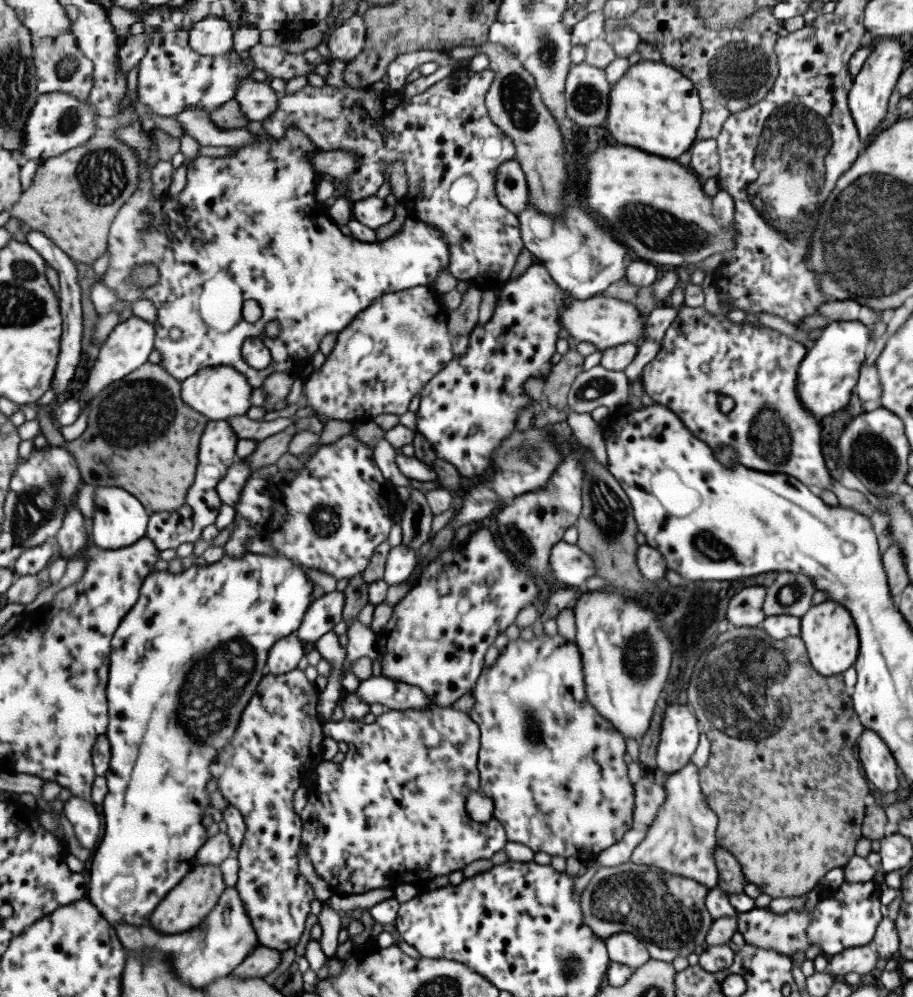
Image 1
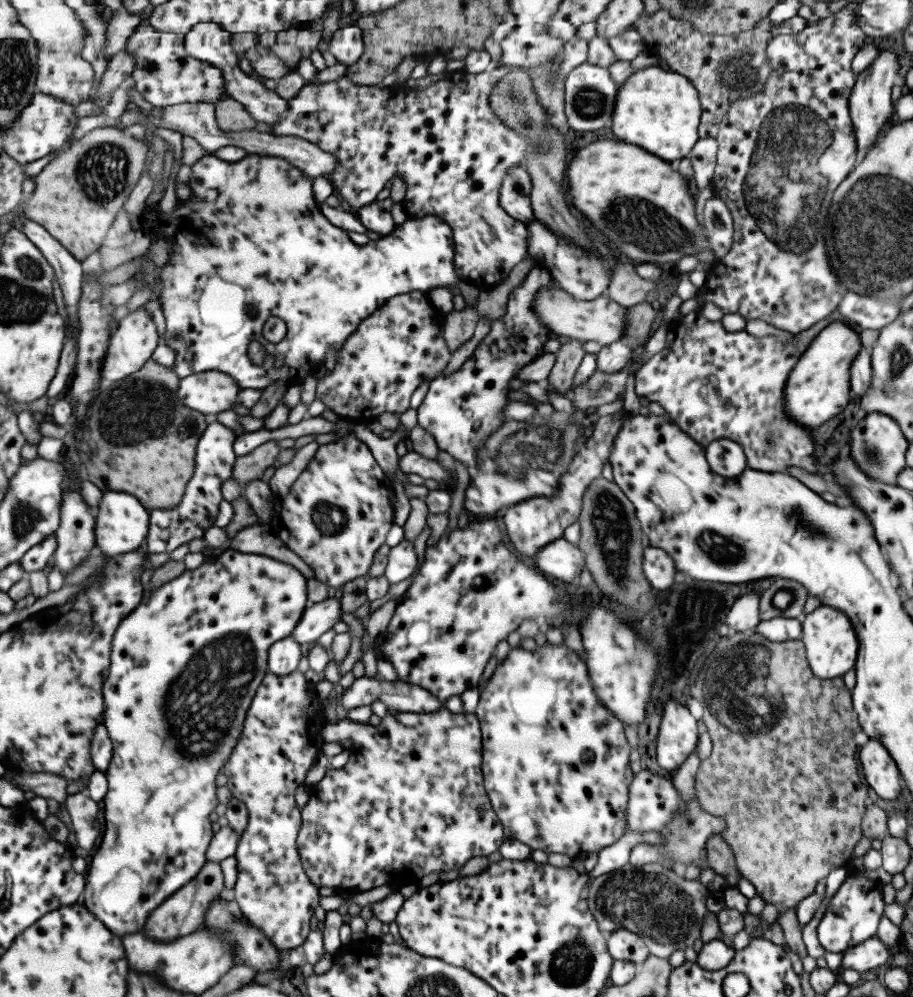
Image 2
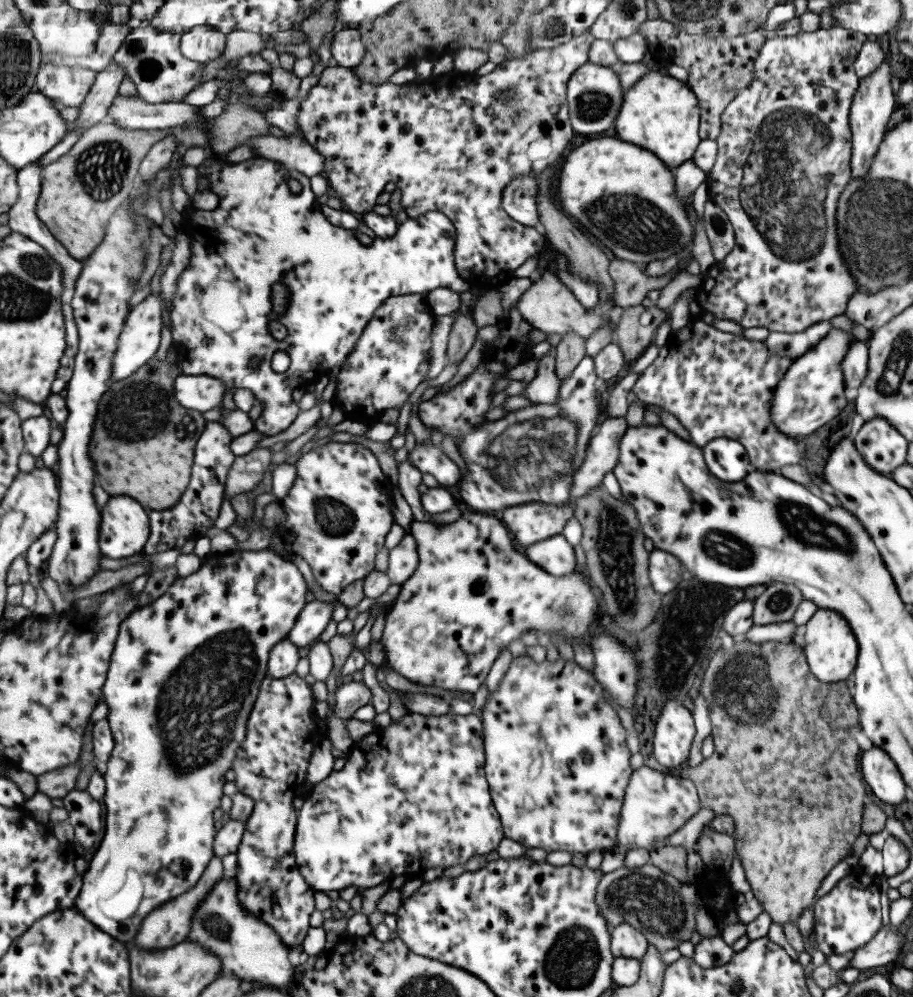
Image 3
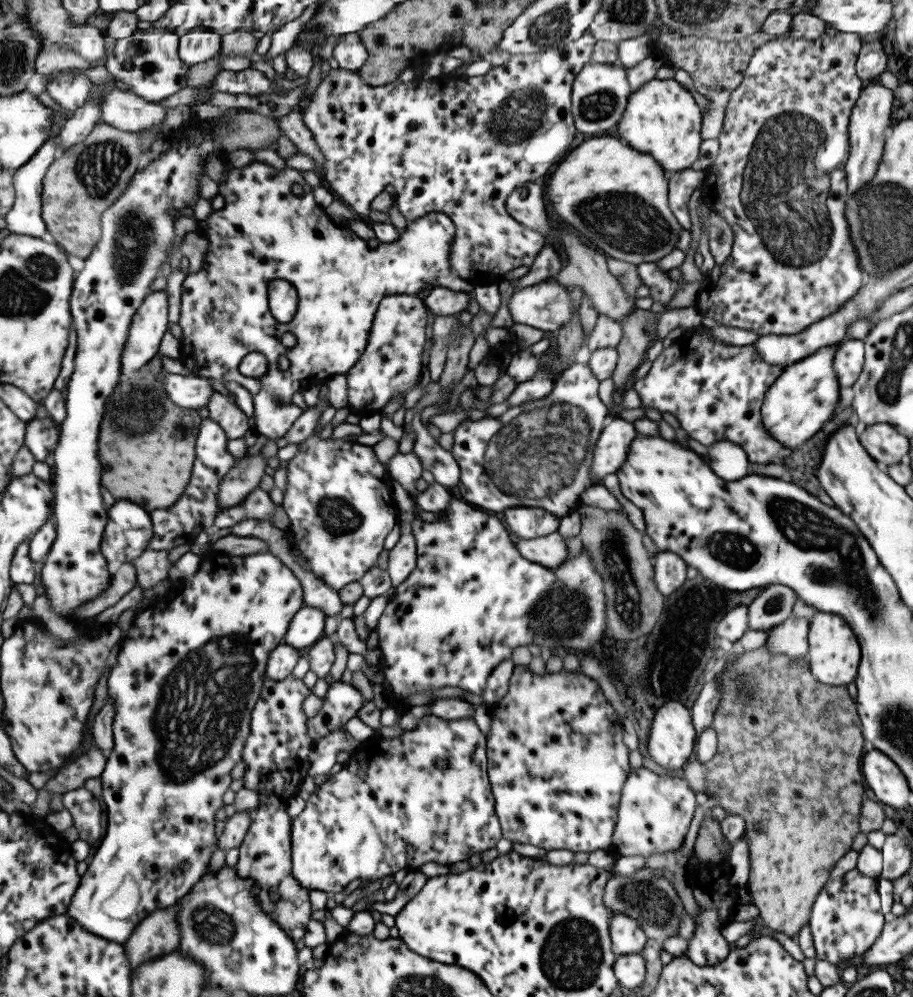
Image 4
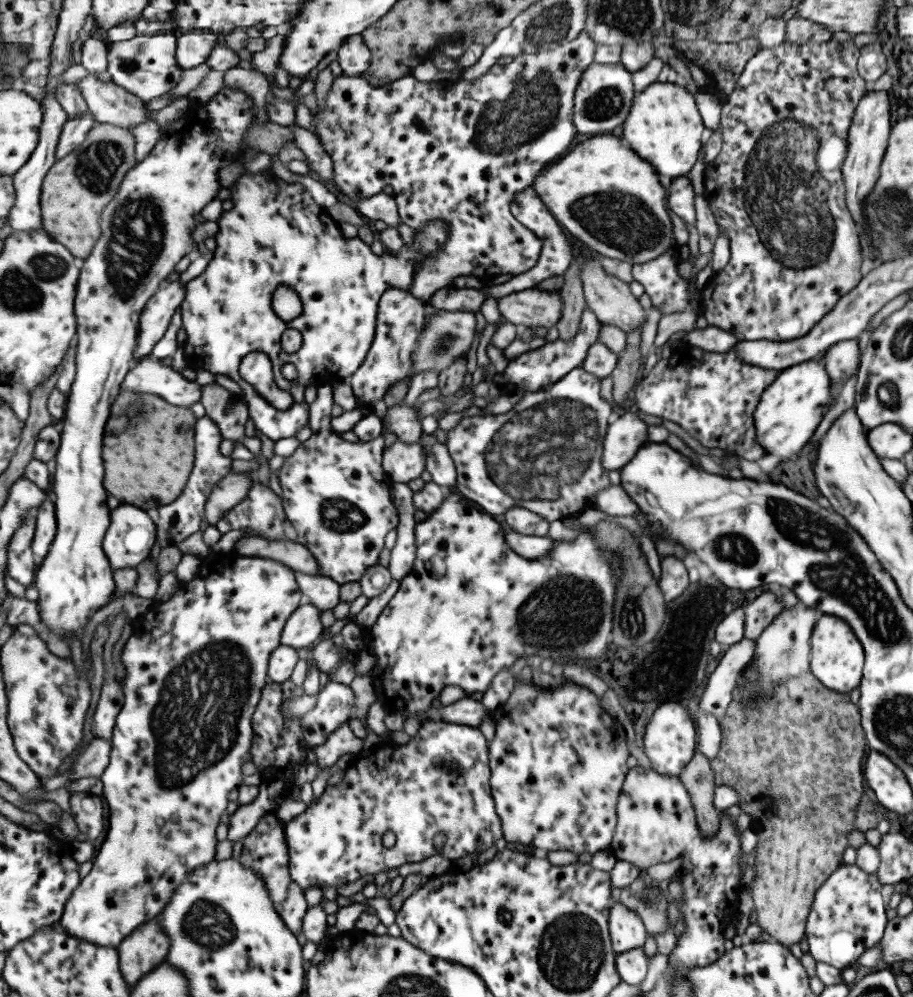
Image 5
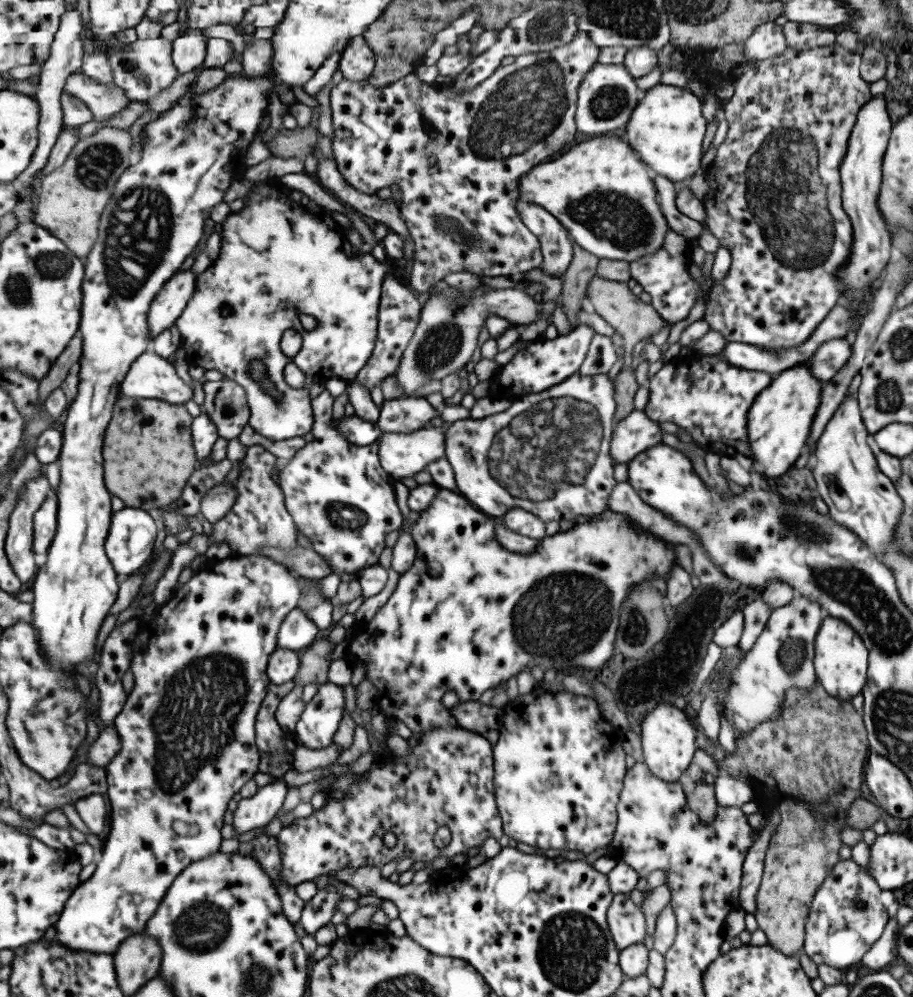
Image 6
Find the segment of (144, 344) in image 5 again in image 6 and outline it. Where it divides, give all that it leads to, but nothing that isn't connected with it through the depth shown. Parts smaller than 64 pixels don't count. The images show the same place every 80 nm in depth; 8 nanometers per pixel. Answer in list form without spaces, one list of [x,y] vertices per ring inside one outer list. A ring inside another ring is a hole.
[[[187,270],[175,275],[155,297],[150,308],[150,336],[155,340],[163,330],[175,325],[186,309],[197,282],[197,275]]]

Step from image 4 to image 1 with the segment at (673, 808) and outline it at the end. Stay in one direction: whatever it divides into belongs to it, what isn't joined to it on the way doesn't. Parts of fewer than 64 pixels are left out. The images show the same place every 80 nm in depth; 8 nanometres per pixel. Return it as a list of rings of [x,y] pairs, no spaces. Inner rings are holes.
[[[640,776],[633,784],[634,805],[632,810],[633,824],[641,824],[647,828],[655,816],[658,806],[666,797],[666,791],[651,778]]]

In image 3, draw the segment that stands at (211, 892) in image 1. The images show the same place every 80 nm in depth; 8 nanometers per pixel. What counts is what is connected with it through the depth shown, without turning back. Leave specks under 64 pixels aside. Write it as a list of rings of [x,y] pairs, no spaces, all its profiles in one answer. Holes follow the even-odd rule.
[[[210,858],[209,864],[206,865],[206,870],[203,872],[199,882],[193,889],[187,893],[183,893],[181,897],[174,898],[169,904],[158,907],[153,913],[150,913],[142,924],[142,929],[135,938],[142,949],[161,950],[171,948],[187,938],[187,933],[190,932],[191,917],[197,905],[208,895],[208,892],[219,883],[222,878],[222,862],[220,858]]]

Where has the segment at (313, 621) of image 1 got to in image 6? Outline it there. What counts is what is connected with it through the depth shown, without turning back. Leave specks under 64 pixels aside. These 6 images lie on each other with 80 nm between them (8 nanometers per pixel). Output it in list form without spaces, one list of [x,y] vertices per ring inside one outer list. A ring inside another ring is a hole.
[[[296,607],[288,612],[279,625],[275,646],[296,652],[300,648],[309,648],[321,634],[315,624],[305,616],[305,611]]]

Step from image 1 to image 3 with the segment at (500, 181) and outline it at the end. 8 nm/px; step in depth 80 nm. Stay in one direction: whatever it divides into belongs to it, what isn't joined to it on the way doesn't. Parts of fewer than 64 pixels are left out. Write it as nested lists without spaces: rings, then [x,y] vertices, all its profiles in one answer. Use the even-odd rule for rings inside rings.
[[[515,176],[503,188],[501,210],[519,224],[540,229],[536,194],[536,179],[529,176]]]

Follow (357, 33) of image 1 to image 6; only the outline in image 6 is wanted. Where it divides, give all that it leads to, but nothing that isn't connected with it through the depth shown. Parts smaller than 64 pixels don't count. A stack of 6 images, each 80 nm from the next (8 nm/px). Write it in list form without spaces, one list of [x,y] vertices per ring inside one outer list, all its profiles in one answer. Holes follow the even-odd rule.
[[[361,35],[348,39],[346,47],[340,51],[337,68],[348,81],[363,82],[370,75],[374,54]]]

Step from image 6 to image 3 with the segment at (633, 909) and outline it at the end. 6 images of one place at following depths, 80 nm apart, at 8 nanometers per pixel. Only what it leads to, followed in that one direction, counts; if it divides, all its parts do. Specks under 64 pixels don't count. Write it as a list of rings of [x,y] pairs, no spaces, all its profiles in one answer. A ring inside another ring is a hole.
[[[626,922],[609,928],[610,951],[613,958],[634,958],[640,960],[645,954],[646,938]]]

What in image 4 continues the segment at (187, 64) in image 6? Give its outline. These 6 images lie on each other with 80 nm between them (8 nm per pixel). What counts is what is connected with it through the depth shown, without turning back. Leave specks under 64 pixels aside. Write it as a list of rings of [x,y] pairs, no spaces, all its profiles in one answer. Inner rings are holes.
[[[205,27],[192,28],[185,36],[180,37],[180,57],[189,65],[205,62],[220,52],[221,35]]]

